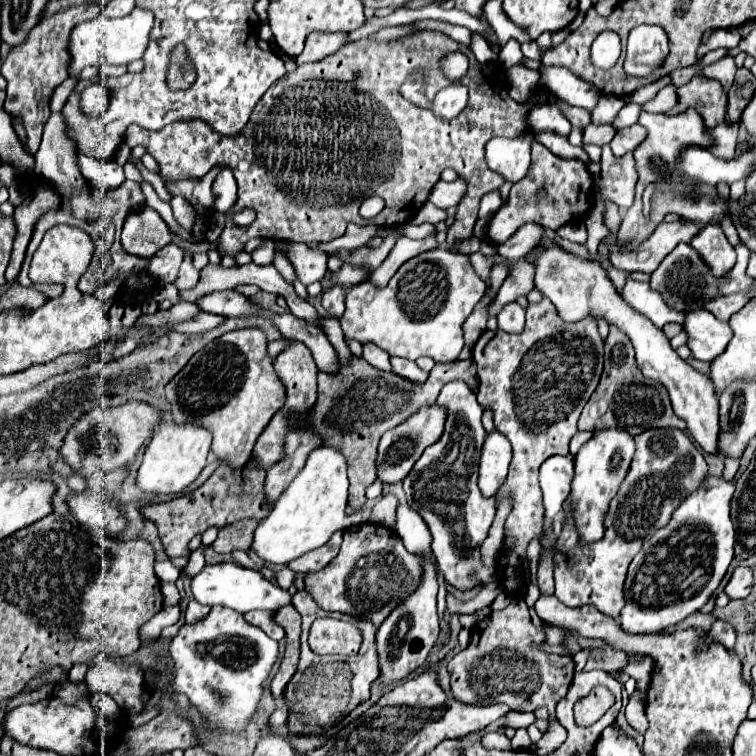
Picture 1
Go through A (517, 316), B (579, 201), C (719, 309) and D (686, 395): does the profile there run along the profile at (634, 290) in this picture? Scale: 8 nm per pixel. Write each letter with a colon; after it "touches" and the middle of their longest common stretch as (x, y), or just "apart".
A: apart
B: apart
C: apart
D: touches (639, 312)

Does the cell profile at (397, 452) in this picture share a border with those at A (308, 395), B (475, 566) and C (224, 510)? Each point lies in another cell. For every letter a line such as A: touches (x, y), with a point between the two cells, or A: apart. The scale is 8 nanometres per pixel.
A: apart
B: touches (431, 444)
C: apart

